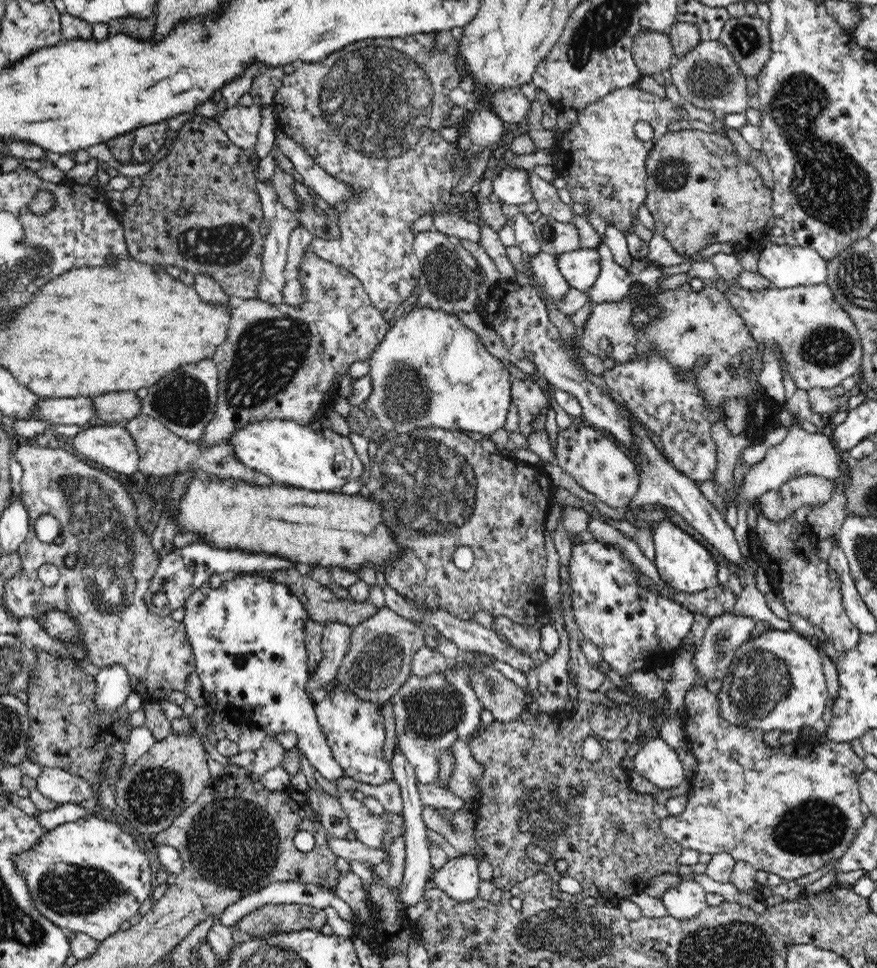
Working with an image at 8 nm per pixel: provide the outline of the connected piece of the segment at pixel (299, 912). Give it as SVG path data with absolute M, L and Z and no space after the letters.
M264 904L240 920L236 928L252 939L266 939L270 935L320 929L326 924L326 913L322 909L305 904Z

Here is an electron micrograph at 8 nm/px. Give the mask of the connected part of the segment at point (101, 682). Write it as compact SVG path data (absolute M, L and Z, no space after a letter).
M122 666L101 668L95 676L94 704L100 713L109 713L122 707L132 692L128 673Z

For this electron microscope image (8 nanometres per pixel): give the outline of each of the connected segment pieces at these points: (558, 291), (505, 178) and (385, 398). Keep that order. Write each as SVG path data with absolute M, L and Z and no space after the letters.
M538 250L538 254L527 256L527 263L536 281L545 288L545 292L553 300L562 300L562 296L571 286L558 270L555 255Z
M506 166L494 178L493 192L502 203L521 205L530 202L533 190L530 187L530 172L522 168Z
M413 305L410 311L406 311L400 319L396 320L390 328L384 334L384 338L380 340L380 344L368 354L368 377L370 377L370 385L372 390L368 394L368 398L365 400L366 413L378 421L378 427L384 433L396 432L398 435L410 434L412 431L418 431L420 429L432 429L438 427L444 430L454 431L460 430L463 432L480 432L480 434L491 435L495 430L504 427L506 422L506 414L508 414L508 406L510 406L511 397L511 379L508 374L508 369L504 366L504 363L496 358L482 342L480 336L478 336L471 328L468 328L460 319L454 315L450 315L444 310L436 310L429 306L417 306Z

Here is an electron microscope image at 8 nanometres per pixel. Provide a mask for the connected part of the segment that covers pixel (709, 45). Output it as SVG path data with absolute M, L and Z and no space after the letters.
M701 42L684 58L675 58L671 66L673 84L679 90L682 100L696 108L711 110L717 115L746 114L748 110L747 79L741 74L738 64L732 55L719 42Z

